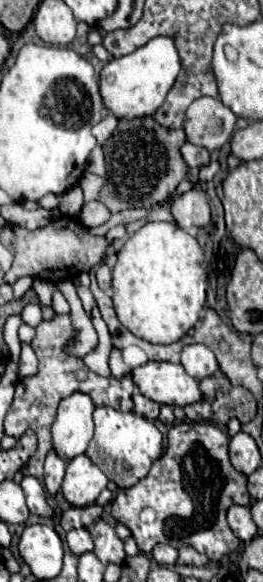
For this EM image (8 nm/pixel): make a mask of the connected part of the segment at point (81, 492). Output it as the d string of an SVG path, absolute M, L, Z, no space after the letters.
M85 454L75 456L67 462L61 492L69 504L89 506L97 500L97 496L105 486L107 476Z

